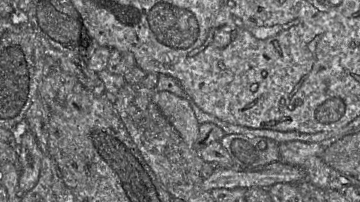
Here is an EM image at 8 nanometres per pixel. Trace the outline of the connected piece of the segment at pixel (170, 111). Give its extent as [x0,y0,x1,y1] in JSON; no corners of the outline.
[153,90,200,147]

